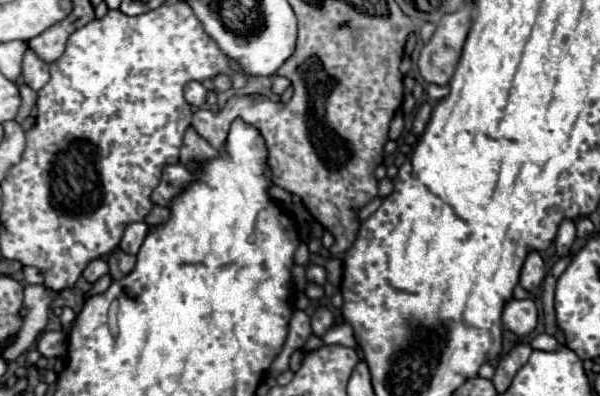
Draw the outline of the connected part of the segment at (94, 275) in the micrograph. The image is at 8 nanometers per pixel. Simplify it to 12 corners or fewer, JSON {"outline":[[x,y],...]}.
{"outline":[[92,260],[82,276],[88,282],[96,282],[108,274],[104,260]]}

